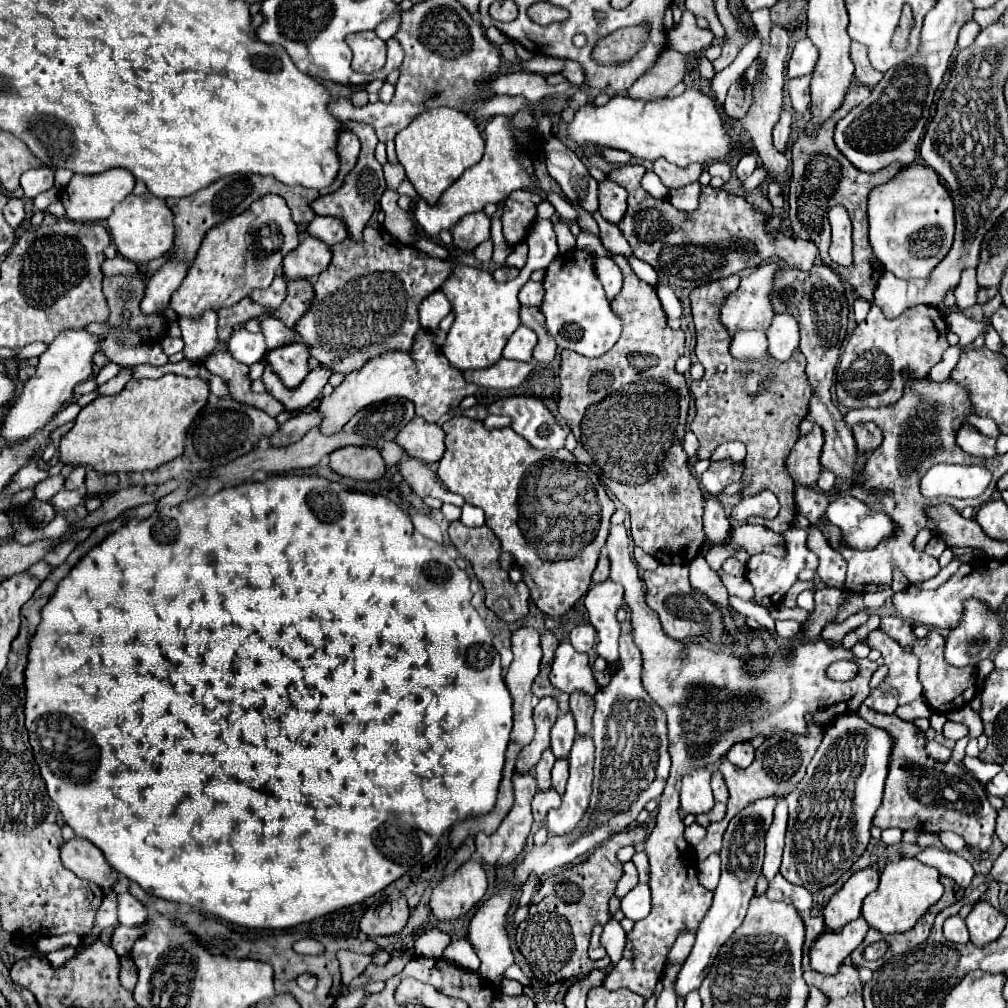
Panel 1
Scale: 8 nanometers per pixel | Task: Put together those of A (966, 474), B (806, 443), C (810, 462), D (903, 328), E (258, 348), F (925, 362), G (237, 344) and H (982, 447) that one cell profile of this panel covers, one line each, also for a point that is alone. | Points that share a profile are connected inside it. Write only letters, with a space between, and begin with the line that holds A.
A
B C
D F
E G
H

